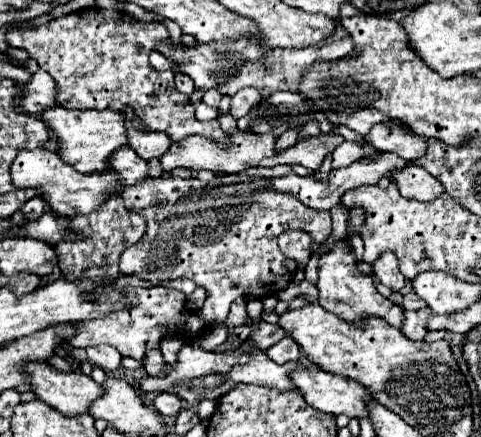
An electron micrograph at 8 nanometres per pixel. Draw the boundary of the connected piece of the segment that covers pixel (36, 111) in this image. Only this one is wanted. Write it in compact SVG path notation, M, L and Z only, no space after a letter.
M39 69L23 91L23 109L33 115L43 115L49 107L57 107L57 81Z

